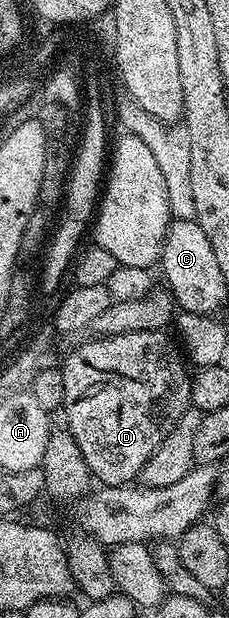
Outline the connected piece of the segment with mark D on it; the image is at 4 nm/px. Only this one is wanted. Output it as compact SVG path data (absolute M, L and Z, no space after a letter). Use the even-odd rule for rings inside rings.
M149 330L148 332L124 332L120 336L108 336L107 338L94 336L89 339L91 342L80 343L63 362L60 362L60 369L64 376L64 398L61 409L64 413L66 412L67 423L65 422L65 425L68 427L70 435L76 440L76 444L80 444L80 452L84 452L84 460L88 464L91 475L97 481L99 478L102 486L125 486L133 483L141 475L144 464L150 459L152 452L156 452L156 448L160 448L164 436L168 436L168 432L172 432L172 428L180 420L180 416L184 416L184 412L191 409L191 375L188 370L186 374L188 362L183 351L176 345L175 339L173 337L170 339L168 335L169 333L160 330Z

